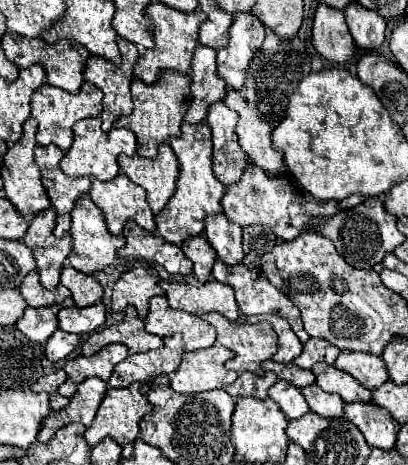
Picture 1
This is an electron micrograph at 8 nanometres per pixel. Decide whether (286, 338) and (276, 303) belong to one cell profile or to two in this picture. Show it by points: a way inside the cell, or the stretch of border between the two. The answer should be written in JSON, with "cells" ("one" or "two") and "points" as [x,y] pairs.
{"cells":"two","points":[[245,316],[274,314],[278,315],[278,317],[283,317],[290,323],[292,331],[294,331],[303,344]]}

